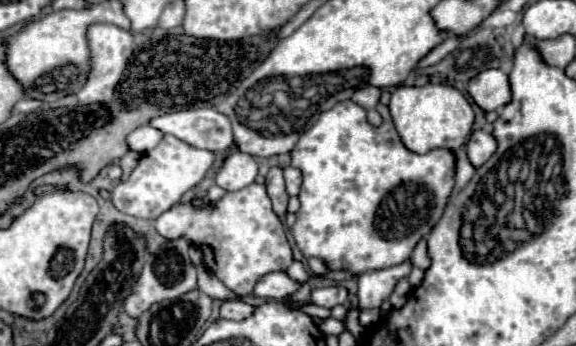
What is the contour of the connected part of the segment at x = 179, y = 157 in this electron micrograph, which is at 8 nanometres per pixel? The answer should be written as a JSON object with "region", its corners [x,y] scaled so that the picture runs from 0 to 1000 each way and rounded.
{"region":[[[288,387],[264,439],[250,445],[240,462],[222,520],[208,526],[194,549],[194,584],[215,618],[250,630],[250,636],[271,636],[281,613],[288,613],[306,584],[313,584],[313,572],[323,555],[330,555],[340,532],[351,526],[354,503],[361,503],[372,462],[375,462],[372,439],[333,428],[316,405]]]}

